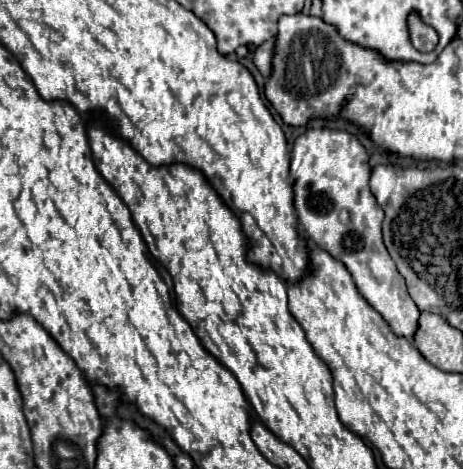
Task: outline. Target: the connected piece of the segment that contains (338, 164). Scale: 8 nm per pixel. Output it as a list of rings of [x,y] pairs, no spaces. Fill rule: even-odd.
[[[321,127],[309,129],[295,139],[291,153],[291,181],[295,213],[301,229],[307,233],[309,241],[343,261],[353,275],[359,293],[387,319],[397,335],[411,339],[419,309],[409,297],[405,279],[399,275],[383,245],[383,209],[377,205],[370,190],[370,176],[369,155],[349,131]]]

